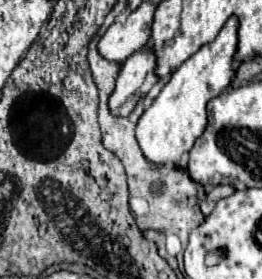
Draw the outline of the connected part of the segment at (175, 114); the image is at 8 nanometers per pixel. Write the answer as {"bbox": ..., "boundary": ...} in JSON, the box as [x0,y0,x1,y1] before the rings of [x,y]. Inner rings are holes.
{"bbox":[136,18,238,166],"boundary":[[[230,18],[214,42],[204,44],[194,56],[172,70],[158,98],[144,110],[136,124],[136,140],[144,156],[156,166],[180,166],[186,160],[194,140],[202,136],[208,124],[206,104],[222,94],[234,78],[234,54],[238,48],[238,18]]]}

